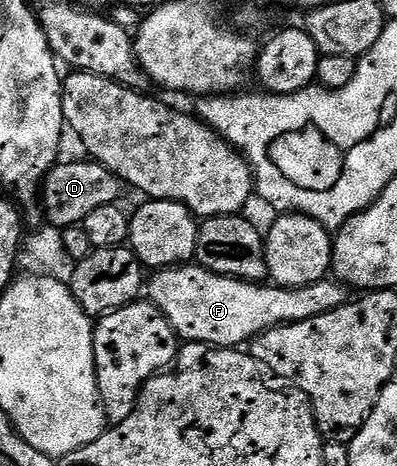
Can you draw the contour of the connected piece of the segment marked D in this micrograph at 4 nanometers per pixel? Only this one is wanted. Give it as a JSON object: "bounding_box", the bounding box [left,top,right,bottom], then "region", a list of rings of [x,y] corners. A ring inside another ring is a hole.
{"bounding_box":[40,160,123,227],"region":[[[93,160],[86,162],[59,161],[51,167],[41,182],[40,203],[45,221],[51,227],[77,226],[96,208],[115,205],[119,201],[123,183],[109,170]]]}

